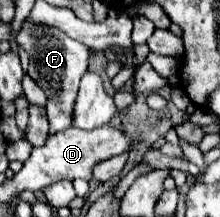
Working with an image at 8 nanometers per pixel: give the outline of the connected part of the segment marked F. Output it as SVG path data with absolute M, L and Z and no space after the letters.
M23 23L23 29L19 31L17 43L25 47L31 59L29 77L37 81L39 87L43 87L47 95L47 119L49 119L49 135L63 131L73 125L73 107L77 99L77 89L83 73L87 71L87 59L89 59L89 47L67 37L59 29L51 29L47 25L27 25Z

